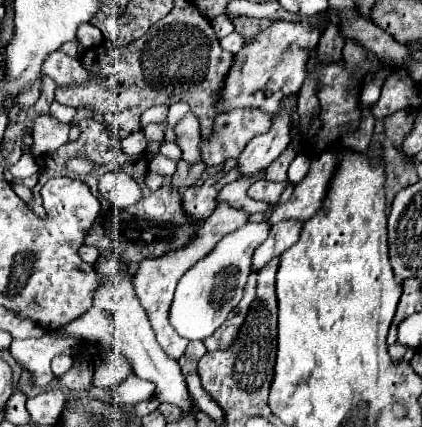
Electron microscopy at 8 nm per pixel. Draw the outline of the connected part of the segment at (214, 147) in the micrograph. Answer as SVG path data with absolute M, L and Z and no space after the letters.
M235 108L215 118L209 136L201 136L201 160L207 168L237 158L247 142L271 128L273 116L261 108Z

